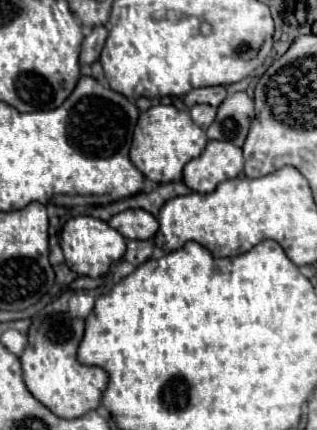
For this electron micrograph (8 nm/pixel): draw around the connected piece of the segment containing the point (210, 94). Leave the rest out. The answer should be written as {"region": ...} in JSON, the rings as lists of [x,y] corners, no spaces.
{"region":[[[212,86],[212,88],[194,88],[184,96],[184,104],[188,108],[192,108],[194,104],[210,104],[210,106],[218,106],[222,100],[226,98],[226,90],[224,86]]]}

